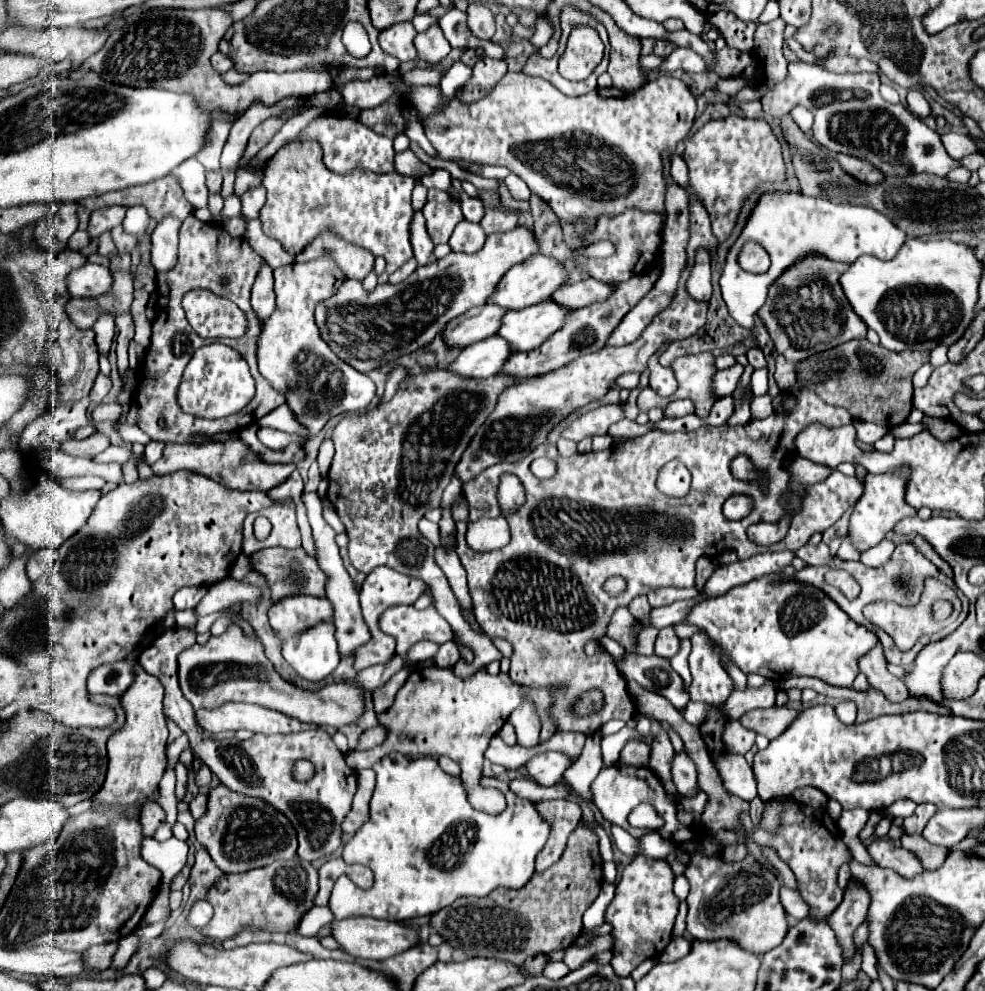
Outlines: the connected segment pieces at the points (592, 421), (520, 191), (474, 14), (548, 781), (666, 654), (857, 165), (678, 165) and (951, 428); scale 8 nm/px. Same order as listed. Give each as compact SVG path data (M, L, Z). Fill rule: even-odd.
M604 405L598 407L582 417L578 417L566 431L564 437L570 441L582 441L588 435L606 435L608 427L616 421L620 421L622 415L622 407L620 405Z
M510 173L510 175L504 179L504 183L508 185L508 189L510 189L510 193L512 193L514 199L524 201L529 200L531 191L528 185L524 183L520 177L516 177L514 173Z
M470 5L468 7L468 27L478 39L492 39L496 33L494 15L484 5Z
M544 751L536 757L532 757L530 761L526 761L524 769L540 785L554 785L556 781L560 781L560 777L564 775L564 771L570 765L572 765L572 761L566 755L562 755L558 751Z
M664 627L658 637L656 637L656 645L654 645L654 653L658 657L664 659L672 659L676 653L680 651L680 637L676 635L674 627Z
M838 153L836 159L842 165L842 169L846 169L846 173L858 177L858 181L866 181L866 185L878 185L878 181L882 181L882 173L878 173L878 169L874 169L868 161L842 153Z
M681 156L671 158L671 175L673 179L683 188L687 189L689 181L689 171L685 161Z
M926 417L924 423L928 425L928 431L934 433L934 437L938 437L940 441L950 441L954 437L960 435L960 427L954 425L952 421L946 421L946 419L930 419Z

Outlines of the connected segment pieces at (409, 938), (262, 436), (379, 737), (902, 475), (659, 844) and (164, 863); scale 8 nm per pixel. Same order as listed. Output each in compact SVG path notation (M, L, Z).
M346 917L332 921L332 937L338 941L340 949L352 957L360 959L386 959L394 953L402 953L418 943L418 935L396 921L378 921L374 917Z
M260 427L260 431L258 431L258 439L260 439L262 443L266 443L270 449L282 449L282 447L286 447L286 443L290 445L292 441L298 441L300 435L288 435L288 433L276 431L276 429Z
M378 725L378 727L374 727L374 729L366 729L366 731L362 731L360 733L360 737L358 737L358 751L366 751L366 749L372 749L372 747L376 747L376 745L380 745L382 741L384 741L384 733L386 729L382 727L382 725Z
M906 465L894 473L882 473L882 475L872 475L868 473L864 479L864 495L858 499L854 505L854 513L850 515L850 525L848 525L848 537L852 539L852 545L864 553L870 547L876 547L888 531L892 531L894 523L904 519L904 517L914 517L916 509L906 505Z
M650 833L640 839L640 853L646 857L654 857L654 859L664 859L668 853L674 851L674 847L676 845L660 837L660 833Z
M172 836L164 843L146 839L142 843L142 857L146 861L150 861L150 865L158 867L162 873L168 875L168 879L162 879L166 883L172 881L172 877L176 873L180 873L180 869L186 863L186 855L188 855L189 847L186 841L178 841L176 837Z

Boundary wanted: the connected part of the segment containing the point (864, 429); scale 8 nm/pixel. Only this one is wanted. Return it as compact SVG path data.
M854 419L852 423L854 423L854 427L856 427L858 439L864 441L864 443L868 443L868 445L874 445L880 437L886 435L886 427L884 427L884 425L874 425L874 423L858 421L858 419Z

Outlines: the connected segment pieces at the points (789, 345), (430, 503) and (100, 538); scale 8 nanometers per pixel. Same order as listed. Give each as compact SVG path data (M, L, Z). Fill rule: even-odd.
M806 257L786 269L786 273L770 287L766 305L758 311L776 349L788 361L798 363L814 353L838 347L850 339L864 339L866 325L854 315L846 301L838 277L848 269L844 263L832 263L824 257Z
M444 369L410 375L410 385L406 385L406 389L398 385L390 401L380 401L366 413L342 417L332 433L336 455L328 473L330 485L326 497L346 525L352 565L362 573L386 565L400 573L420 577L430 585L436 609L450 623L460 647L468 647L474 654L471 663L462 657L456 663L454 671L462 677L486 667L490 661L500 661L502 653L490 637L472 631L464 621L446 575L434 561L434 545L420 535L416 525L428 509L440 507L442 491L450 483L462 451L484 419L494 411L498 395L514 383L516 379L502 375L464 379ZM356 491L372 491L376 503L370 507L354 507Z
M190 471L154 475L130 485L120 483L100 497L90 521L58 549L58 559L50 567L50 581L58 585L58 597L50 597L50 609L46 609L46 617L54 617L54 633L50 633L50 641L42 635L42 647L44 643L52 646L50 697L46 697L42 711L66 727L110 727L116 721L114 709L92 704L86 697L88 673L100 663L126 659L136 651L138 637L162 623L164 615L172 609L172 595L180 587L208 587L228 577L234 557L242 553L244 517L252 511L266 509L272 503L274 501L262 491L226 489L212 479Z

